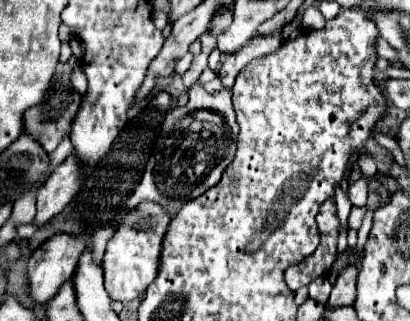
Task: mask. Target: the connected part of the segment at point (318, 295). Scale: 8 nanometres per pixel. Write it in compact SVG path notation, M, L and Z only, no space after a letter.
M317 277L309 283L309 297L319 303L327 303L329 291L331 291L331 283L327 277Z

